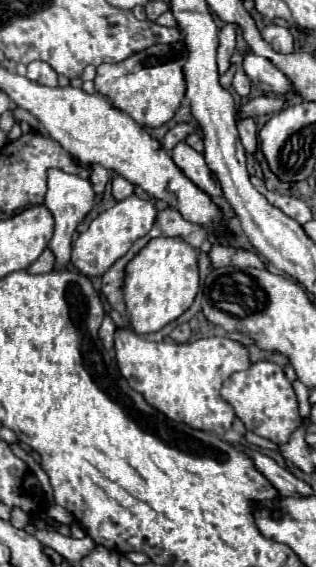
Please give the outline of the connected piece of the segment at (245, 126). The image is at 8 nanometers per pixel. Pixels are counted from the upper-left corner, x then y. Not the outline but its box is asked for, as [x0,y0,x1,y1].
[238,118,258,154]

